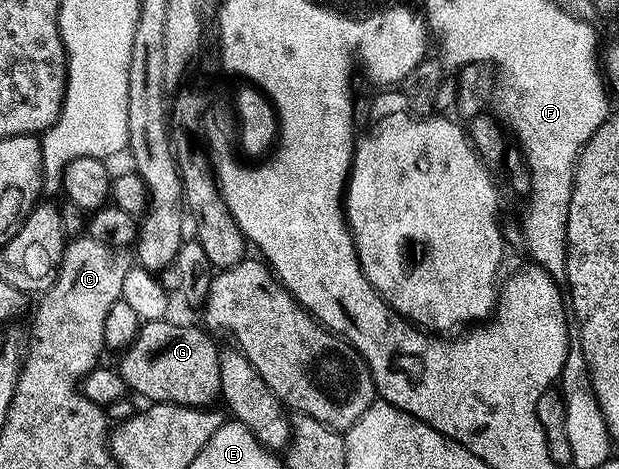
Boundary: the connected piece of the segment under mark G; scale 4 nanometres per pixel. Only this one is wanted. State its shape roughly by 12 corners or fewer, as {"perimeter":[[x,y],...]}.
{"perimeter":[[143,323],[117,370],[151,403],[211,407],[220,348],[197,327]]}

